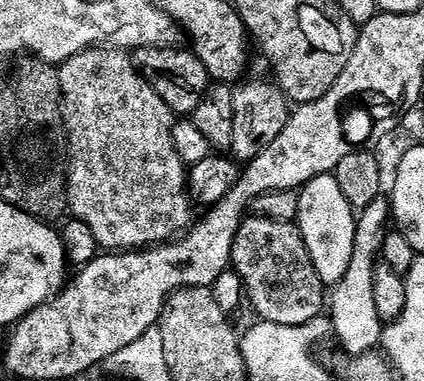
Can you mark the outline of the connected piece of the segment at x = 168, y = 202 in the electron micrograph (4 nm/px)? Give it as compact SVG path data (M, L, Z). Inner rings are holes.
M96 47L86 49L77 55L73 55L68 61L58 66L59 78L61 79L61 91L63 92L63 122L67 125L67 143L69 146L69 168L67 170L67 203L70 212L80 221L89 225L97 243L107 251L138 251L148 247L174 241L180 235L187 232L193 224L191 209L193 202L191 194L187 192L188 166L184 165L181 155L177 155L173 143L173 127L176 118L171 109L153 91L153 87L143 77L142 73L135 68L135 63L130 52L114 47Z

